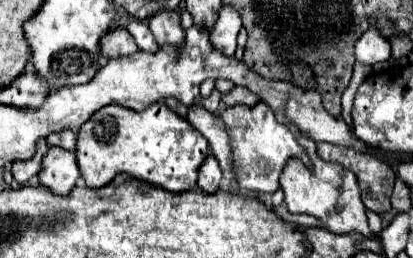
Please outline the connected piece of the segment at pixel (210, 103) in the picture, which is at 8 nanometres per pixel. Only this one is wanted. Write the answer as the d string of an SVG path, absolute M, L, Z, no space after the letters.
M215 90L209 98L201 98L201 102L199 102L205 110L209 110L209 112L217 112L219 110L219 104L221 104L221 94L219 94L219 90Z

